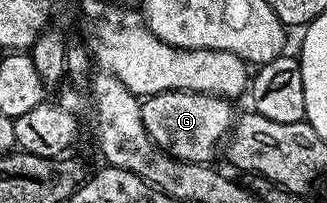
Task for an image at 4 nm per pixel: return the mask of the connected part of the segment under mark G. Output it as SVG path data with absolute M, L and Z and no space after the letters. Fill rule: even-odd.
M159 92L156 96L145 96L140 100L142 126L146 134L166 154L175 160L185 160L195 164L212 164L215 161L216 151L221 151L222 145L228 139L232 125L236 123L237 109L232 109L233 101L222 96L211 96L201 92Z

